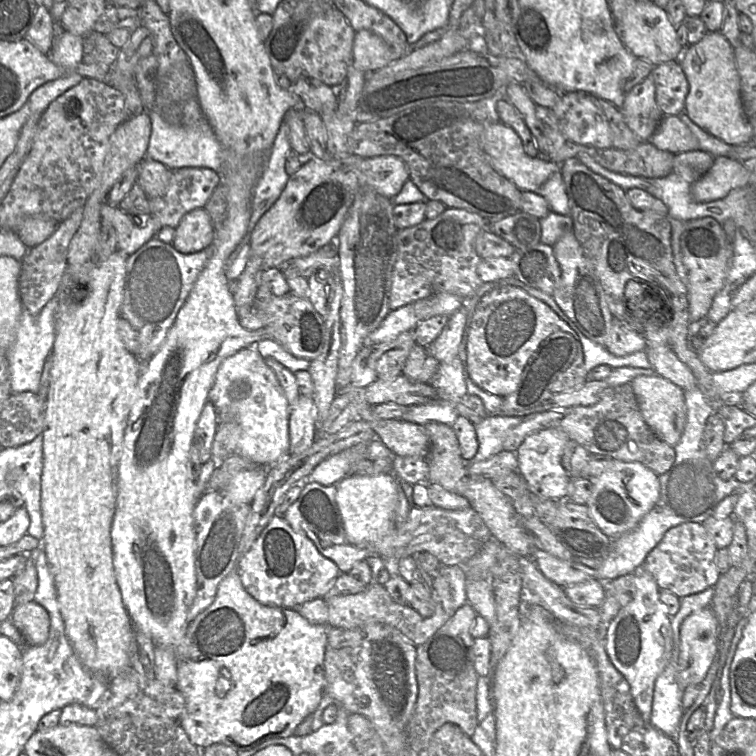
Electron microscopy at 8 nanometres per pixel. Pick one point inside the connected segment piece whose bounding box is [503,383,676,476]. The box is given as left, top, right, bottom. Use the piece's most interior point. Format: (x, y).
(614, 426)

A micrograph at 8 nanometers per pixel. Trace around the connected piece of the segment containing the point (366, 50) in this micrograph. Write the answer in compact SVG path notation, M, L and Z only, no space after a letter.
M371 31L355 32L351 64L364 73L382 68L399 60L404 55L404 50L394 50Z

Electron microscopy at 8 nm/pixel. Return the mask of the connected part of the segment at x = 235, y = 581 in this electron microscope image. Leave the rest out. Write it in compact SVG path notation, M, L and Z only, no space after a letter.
M237 569L232 570L219 584L213 603L192 620L184 639L175 649L177 657L177 684L186 701L179 724L196 747L204 749L212 744L225 744L237 751L246 751L271 737L287 737L316 710L325 691L324 655L328 626L310 623L293 608L265 605L254 599L243 587Z

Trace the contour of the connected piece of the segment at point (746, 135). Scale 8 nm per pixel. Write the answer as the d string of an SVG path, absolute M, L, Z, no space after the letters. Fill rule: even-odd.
M720 31L707 32L700 42L685 48L679 61L689 83L684 113L690 120L729 145L751 144L754 133L743 108L740 76L728 39Z

